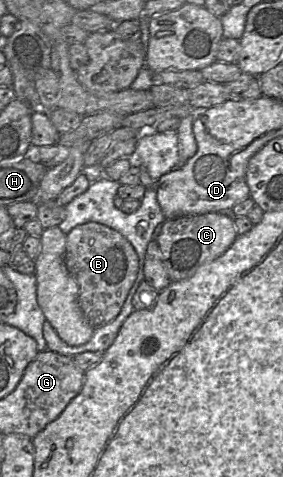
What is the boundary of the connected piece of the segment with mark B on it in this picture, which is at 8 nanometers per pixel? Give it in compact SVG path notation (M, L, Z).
M97 222L73 228L66 236L65 264L79 286L79 306L95 329L113 321L120 313L134 284L139 258L132 244L118 231Z

